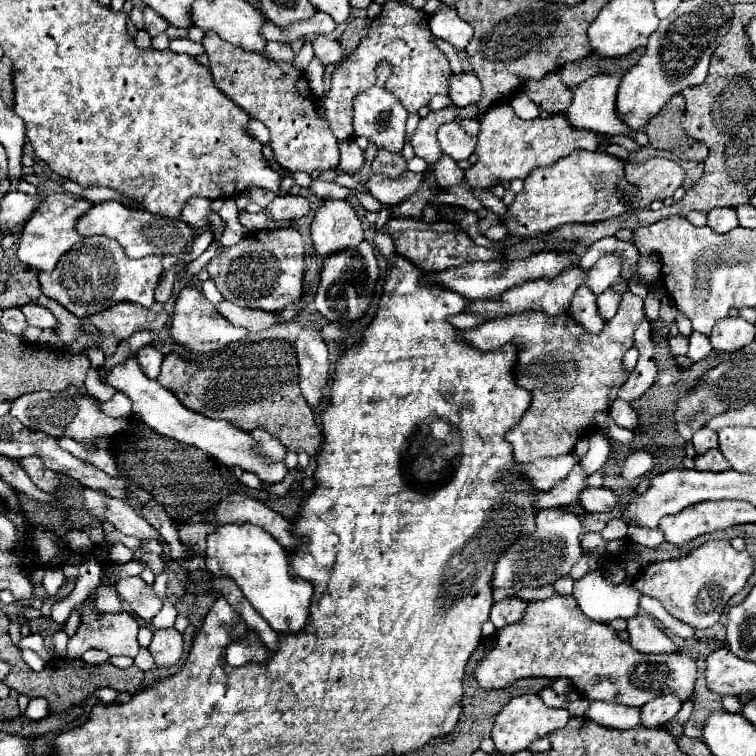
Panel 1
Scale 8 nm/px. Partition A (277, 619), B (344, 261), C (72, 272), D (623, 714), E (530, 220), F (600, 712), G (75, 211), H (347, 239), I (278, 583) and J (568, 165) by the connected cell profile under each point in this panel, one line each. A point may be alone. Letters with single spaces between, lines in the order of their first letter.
A I
B
C
D F
E J
G
H

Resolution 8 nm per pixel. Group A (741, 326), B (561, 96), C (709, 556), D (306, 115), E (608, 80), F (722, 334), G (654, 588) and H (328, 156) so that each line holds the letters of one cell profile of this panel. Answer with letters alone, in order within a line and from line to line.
A F
B
C G
D H
E

